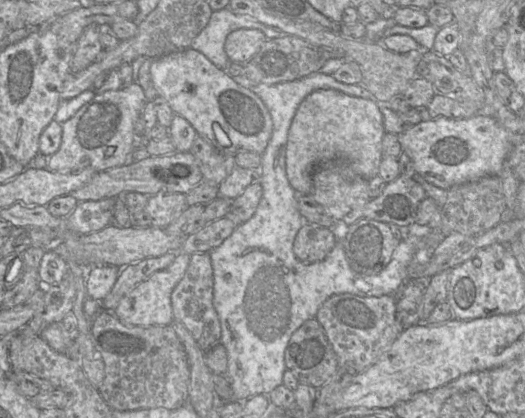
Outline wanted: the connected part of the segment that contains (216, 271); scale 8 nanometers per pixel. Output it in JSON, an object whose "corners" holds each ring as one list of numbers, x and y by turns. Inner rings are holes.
{"corners":[[347,56,344,58,337,58,337,59,329,59,320,69,319,72,314,72,311,73,307,76,301,77,299,79,295,79,292,81,287,81,287,82,280,82,277,84,258,84,254,83,244,76,235,76,232,77,239,85,250,89,253,93,255,93,265,104,266,108,268,109,271,119,272,119,272,124,273,124,273,130,272,130,272,136,268,142,266,150,263,152,261,155,261,166,260,166,260,184,262,186,262,197,261,200,258,204,258,207,254,213,254,215,247,220,246,222,242,223,241,225,237,226,237,228,233,231,233,233,226,238,221,245,218,247,214,248,209,252,211,263,212,263,212,268,213,268,213,277,214,277,214,288,213,288,213,305,214,308,218,314,220,324,221,324,221,344,225,347,226,352,227,352,227,358,228,358,228,367,227,371,225,373,226,378,229,380,232,391,233,391,233,398,232,400,237,400,237,401,245,401,248,398,258,395,258,394,263,394,263,395,268,395,273,389,275,389,277,386,280,386,282,384,283,380,283,374,287,370,285,361,284,361,284,353,286,350,286,347,288,345,288,342,290,340,291,335,307,320,311,320,315,318,320,306,325,302,326,299,328,299,332,295,336,294,344,294,344,293,350,293,353,295,360,296,360,294,364,294,364,291,360,291,359,289,356,288,355,286,355,280,360,279,363,282,367,282,367,280,371,280,372,278,366,278,367,276,359,275,356,272,354,272,347,259,345,256,344,252,344,247,343,247,343,242,337,241,335,247,332,249,332,251,326,256,326,258,320,262,312,263,312,264,306,264,301,261,299,261,294,252,293,252,293,243,296,234,300,230,300,228,306,224,304,218,299,212,298,209,298,204,297,204,297,193,295,190,291,187,287,175,286,175,286,147,287,147,287,141,288,141,288,133,293,121,293,118,297,112,297,109,301,102,312,92,321,90,321,89,335,89,340,92,343,92,347,95,354,96,354,97,359,97,359,98,364,98,371,100,375,102,380,108,384,107,383,103,386,101,379,101,371,92,363,88,362,86,358,84,345,84,342,82,339,82,336,80,332,74,339,69,343,64,348,62]]}

